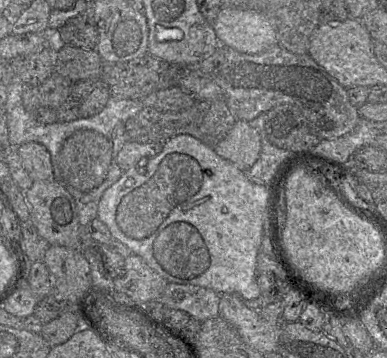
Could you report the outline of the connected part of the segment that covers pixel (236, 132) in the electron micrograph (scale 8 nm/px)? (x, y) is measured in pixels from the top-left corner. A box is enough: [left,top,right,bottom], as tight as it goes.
[214,120,261,172]

